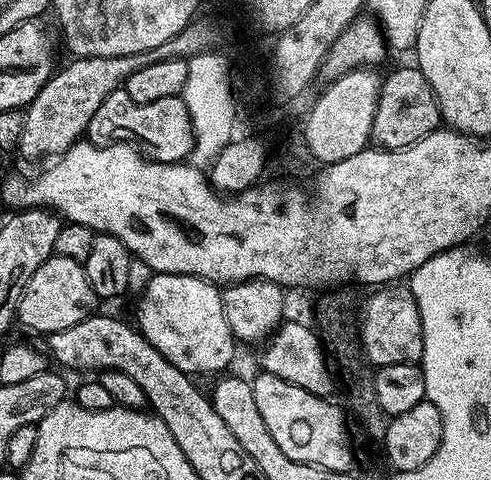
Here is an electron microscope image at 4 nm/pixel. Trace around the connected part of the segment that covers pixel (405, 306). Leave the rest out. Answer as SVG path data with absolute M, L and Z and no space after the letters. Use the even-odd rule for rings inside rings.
M379 289L367 299L363 312L357 315L357 338L363 348L363 358L372 368L398 363L418 364L423 358L421 313L414 297L406 290Z

